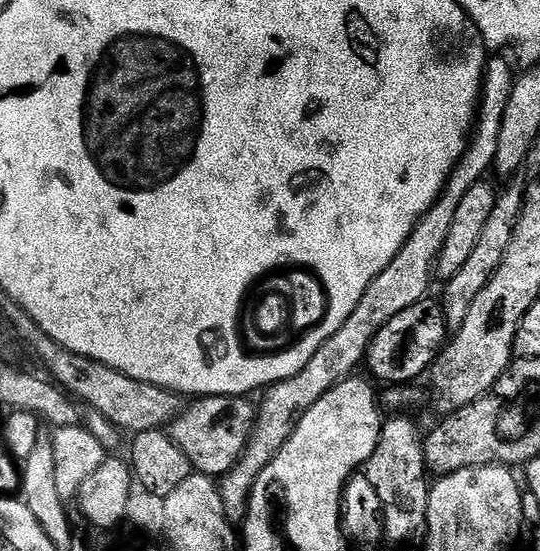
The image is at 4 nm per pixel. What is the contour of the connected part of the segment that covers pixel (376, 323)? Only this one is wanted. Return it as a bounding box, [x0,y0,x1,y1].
[219,55,515,522]

